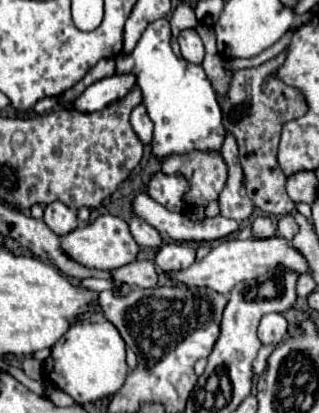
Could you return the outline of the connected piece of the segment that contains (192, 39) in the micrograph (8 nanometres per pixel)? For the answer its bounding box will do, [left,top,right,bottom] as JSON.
[177,29,205,65]

